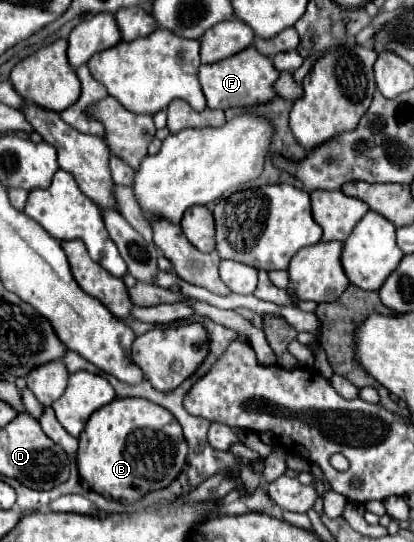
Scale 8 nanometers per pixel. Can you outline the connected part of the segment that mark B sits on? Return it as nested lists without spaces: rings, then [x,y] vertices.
[[[115,398],[85,424],[79,436],[77,466],[91,490],[119,502],[137,502],[151,490],[169,486],[183,470],[187,442],[167,408],[145,398]]]

